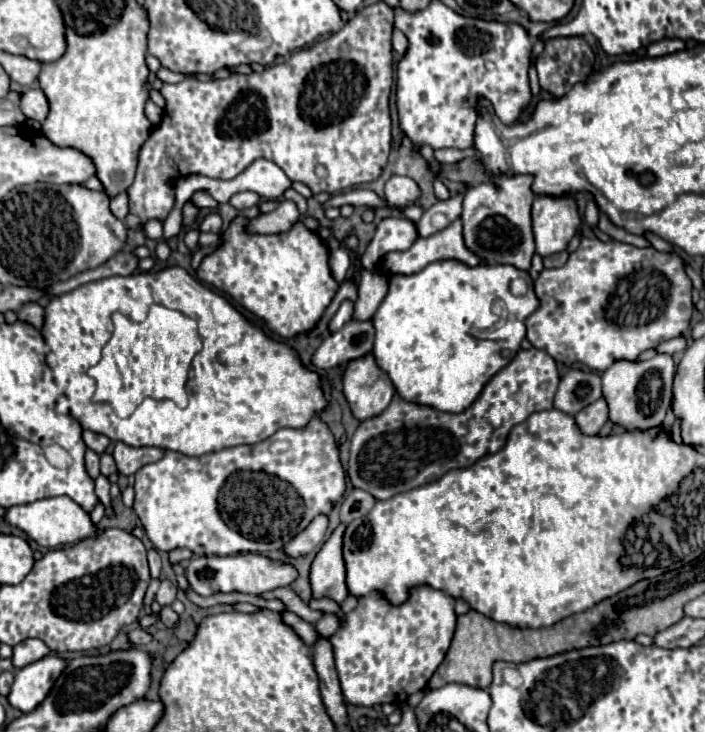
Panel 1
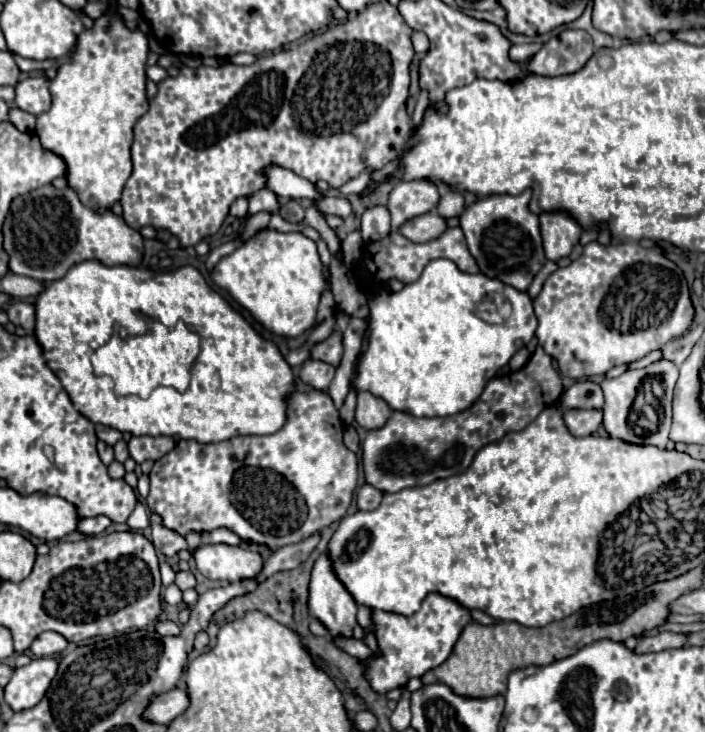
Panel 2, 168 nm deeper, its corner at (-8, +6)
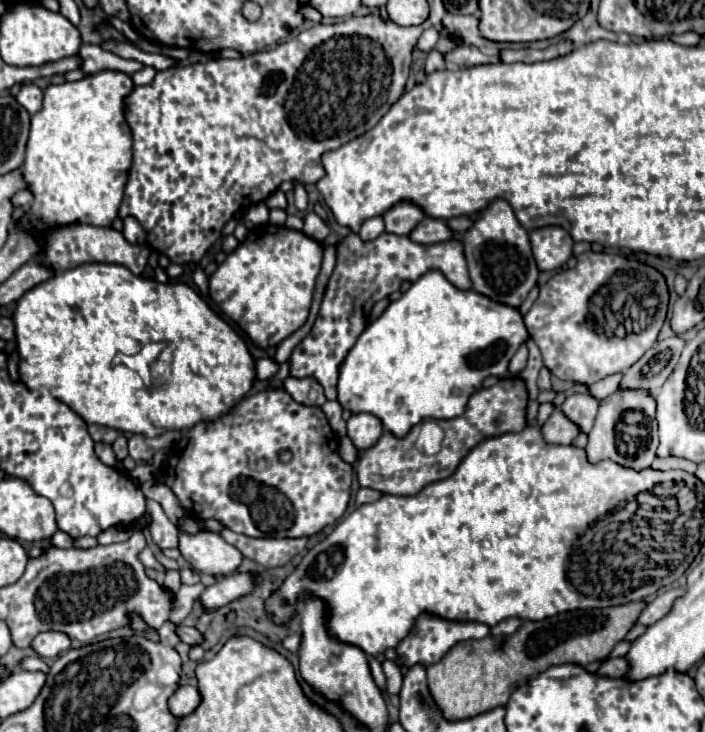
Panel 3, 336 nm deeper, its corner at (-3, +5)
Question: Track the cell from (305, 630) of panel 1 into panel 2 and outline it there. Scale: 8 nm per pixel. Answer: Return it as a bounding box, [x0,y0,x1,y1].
[334,638,372,660]

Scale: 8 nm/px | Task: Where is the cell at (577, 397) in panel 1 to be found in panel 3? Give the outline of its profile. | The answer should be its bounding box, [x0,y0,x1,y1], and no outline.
[561,393,599,433]

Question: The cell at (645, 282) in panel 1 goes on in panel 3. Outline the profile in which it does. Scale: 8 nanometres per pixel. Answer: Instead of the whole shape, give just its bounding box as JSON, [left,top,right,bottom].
[525,251,669,385]

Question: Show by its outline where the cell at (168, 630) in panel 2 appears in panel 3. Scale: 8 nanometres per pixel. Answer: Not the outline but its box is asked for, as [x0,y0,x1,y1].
[175,625,201,645]

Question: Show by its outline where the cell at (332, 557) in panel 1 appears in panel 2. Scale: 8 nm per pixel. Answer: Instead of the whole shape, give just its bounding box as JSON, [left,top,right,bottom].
[308,554,356,638]

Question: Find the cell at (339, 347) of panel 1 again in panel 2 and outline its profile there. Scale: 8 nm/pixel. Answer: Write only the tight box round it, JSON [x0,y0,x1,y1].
[300,360,334,392]

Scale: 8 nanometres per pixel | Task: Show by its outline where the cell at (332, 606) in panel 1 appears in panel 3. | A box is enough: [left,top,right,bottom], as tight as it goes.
[383,659,403,695]

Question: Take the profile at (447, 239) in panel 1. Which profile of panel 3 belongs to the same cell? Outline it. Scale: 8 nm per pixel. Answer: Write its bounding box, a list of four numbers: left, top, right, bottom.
[289,233,471,399]

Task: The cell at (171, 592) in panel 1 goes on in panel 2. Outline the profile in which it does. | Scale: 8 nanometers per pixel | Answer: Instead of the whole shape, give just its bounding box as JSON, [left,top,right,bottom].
[174,572,196,590]

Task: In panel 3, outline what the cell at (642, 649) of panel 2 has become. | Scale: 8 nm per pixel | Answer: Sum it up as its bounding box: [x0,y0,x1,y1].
[599,657,631,677]

